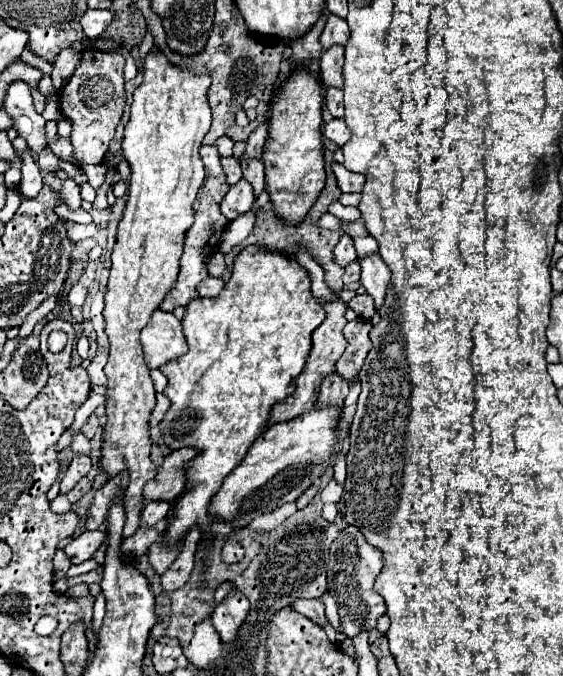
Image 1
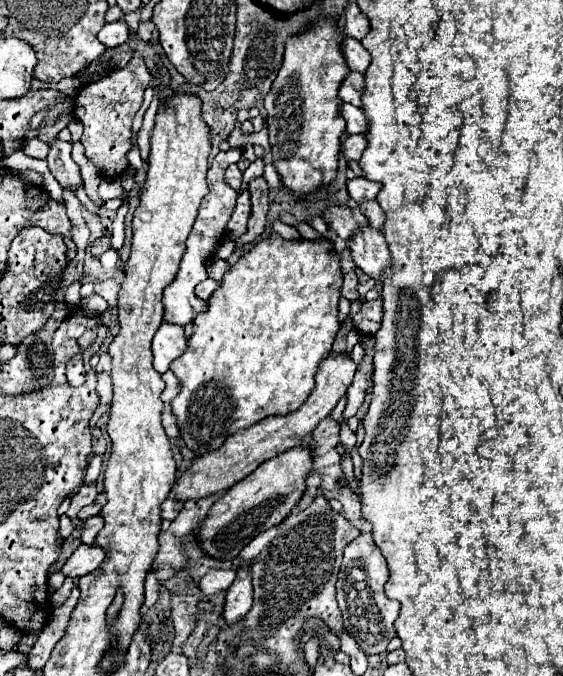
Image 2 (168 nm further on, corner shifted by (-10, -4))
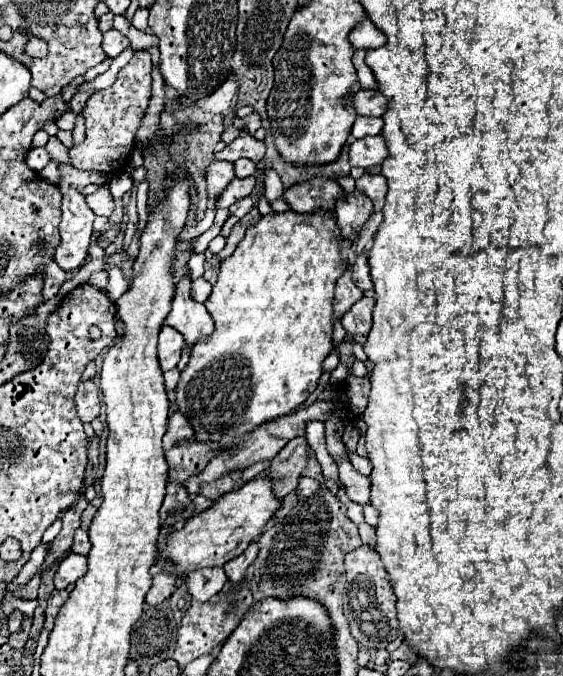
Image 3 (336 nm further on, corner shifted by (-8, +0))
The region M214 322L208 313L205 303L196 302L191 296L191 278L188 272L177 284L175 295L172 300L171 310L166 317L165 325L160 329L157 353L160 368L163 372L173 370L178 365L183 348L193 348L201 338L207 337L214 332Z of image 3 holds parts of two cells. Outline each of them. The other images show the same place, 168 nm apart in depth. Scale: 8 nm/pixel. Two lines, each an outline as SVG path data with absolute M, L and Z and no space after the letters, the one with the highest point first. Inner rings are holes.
M188 272L177 284L165 325L178 330L184 336L185 347L191 349L198 340L214 332L214 322L205 303L196 302L191 296L191 278Z
M168 325L160 329L157 353L160 368L163 372L173 370L178 365L183 348L185 348L184 336Z

